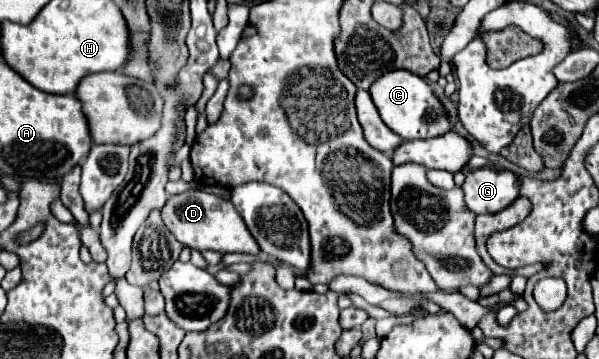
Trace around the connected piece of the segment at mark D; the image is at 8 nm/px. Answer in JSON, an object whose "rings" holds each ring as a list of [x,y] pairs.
{"rings":[[[197,189],[169,197],[163,207],[163,221],[167,229],[177,237],[177,241],[197,251],[211,249],[219,253],[251,253],[251,255],[261,253],[257,241],[249,233],[245,221],[241,219],[233,203],[215,195],[201,193]]]}

